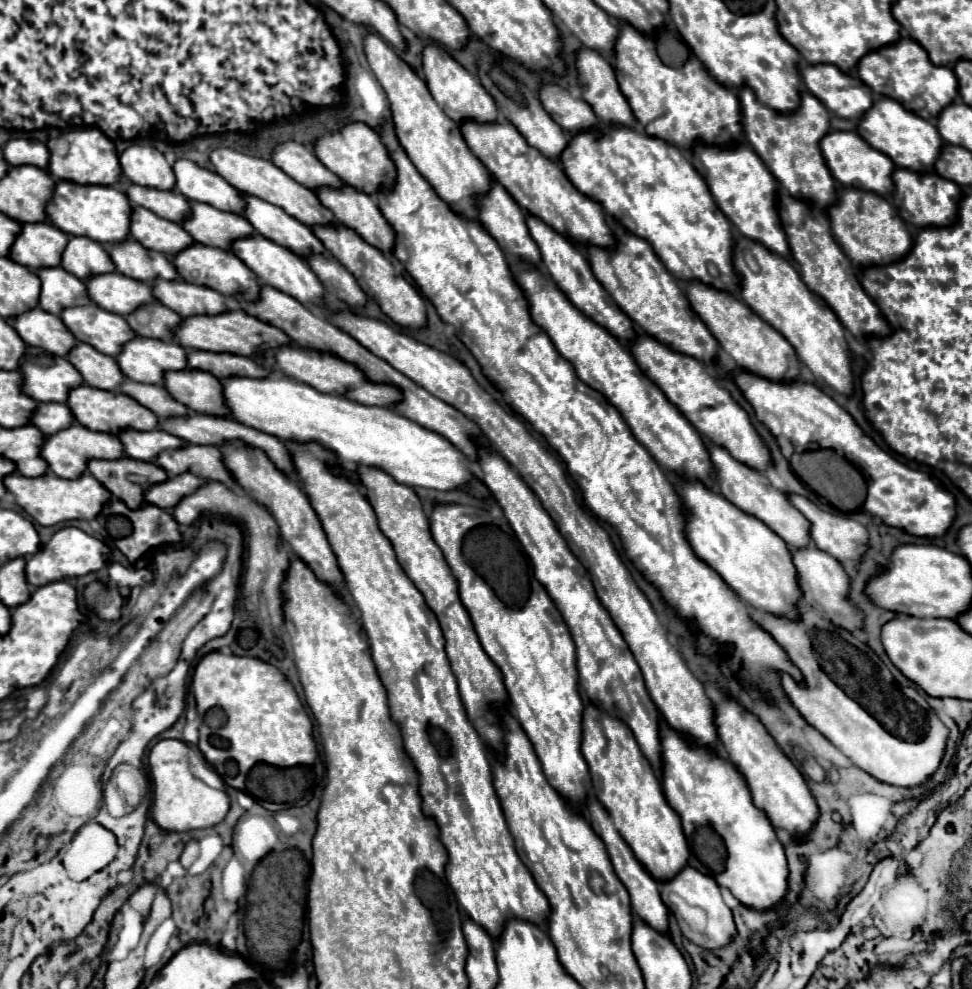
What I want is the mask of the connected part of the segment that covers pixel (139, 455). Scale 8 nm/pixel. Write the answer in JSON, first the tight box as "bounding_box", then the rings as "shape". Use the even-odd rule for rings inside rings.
{"bounding_box":[119,429,183,461],"shape":[[[123,429],[119,435],[119,441],[123,445],[123,451],[131,459],[139,461],[151,461],[165,449],[177,449],[183,445],[181,439],[175,435],[169,435],[165,431],[153,429],[153,431],[135,431],[135,429]]]}

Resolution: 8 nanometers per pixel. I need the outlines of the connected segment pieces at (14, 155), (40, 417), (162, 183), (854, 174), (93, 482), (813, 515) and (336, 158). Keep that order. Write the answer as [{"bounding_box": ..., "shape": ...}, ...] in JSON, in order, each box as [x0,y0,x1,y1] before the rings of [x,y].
[{"bounding_box":[3,139,49,169],"shape":[[[11,139],[3,147],[3,155],[9,165],[35,165],[45,169],[49,163],[47,147],[31,139]]]},{"bounding_box":[31,403,73,435],"shape":[[[37,403],[31,423],[43,435],[53,435],[53,431],[69,427],[73,423],[73,415],[65,403]]]},{"bounding_box":[119,143,175,189],"shape":[[[135,143],[127,147],[119,157],[123,175],[129,177],[135,185],[155,187],[155,189],[173,189],[175,187],[175,175],[171,165],[165,161],[163,153],[159,153],[151,145]]]},{"bounding_box":[821,131,895,195],"shape":[[[829,131],[821,139],[821,153],[825,157],[825,163],[833,175],[833,179],[845,187],[855,187],[863,191],[873,191],[879,195],[893,191],[891,173],[895,169],[895,163],[881,151],[869,147],[857,133],[853,131]]]},{"bounding_box":[3,471,111,525],"shape":[[[17,471],[3,479],[9,493],[15,495],[19,507],[23,507],[39,525],[57,525],[61,521],[71,519],[93,519],[101,511],[101,507],[111,499],[109,491],[91,475],[83,473],[77,479],[61,479],[57,475],[45,473],[41,477],[23,477]]]},{"bounding_box":[787,493,867,563],"shape":[[[789,493],[787,495],[789,503],[799,509],[805,519],[811,523],[811,529],[809,529],[809,535],[811,535],[811,541],[815,547],[819,547],[821,551],[827,551],[829,555],[833,555],[837,561],[851,561],[851,563],[857,563],[861,559],[861,555],[865,553],[865,547],[867,547],[867,529],[849,519],[847,515],[835,515],[835,513],[829,513],[829,511],[823,511],[819,509],[813,501],[809,501],[807,497],[803,495],[797,495],[797,493]]]},{"bounding_box":[315,123,395,195],"shape":[[[349,123],[341,129],[323,133],[315,141],[315,155],[343,183],[349,183],[355,189],[365,191],[367,195],[375,193],[379,185],[391,185],[395,179],[395,167],[389,159],[385,145],[379,141],[379,135],[365,123]]]}]

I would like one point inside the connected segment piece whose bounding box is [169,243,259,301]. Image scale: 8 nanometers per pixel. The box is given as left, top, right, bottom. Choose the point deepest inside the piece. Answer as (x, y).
(220, 270)

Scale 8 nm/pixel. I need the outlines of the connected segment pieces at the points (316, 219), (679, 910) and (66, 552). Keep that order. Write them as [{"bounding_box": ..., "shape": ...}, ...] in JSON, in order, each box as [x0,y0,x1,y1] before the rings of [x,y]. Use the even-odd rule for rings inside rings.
[{"bounding_box":[209,147,335,227],"shape":[[[219,147],[219,149],[215,149],[209,155],[209,161],[215,167],[215,173],[221,175],[237,191],[249,193],[253,197],[265,199],[267,203],[273,203],[273,205],[281,207],[285,213],[293,215],[295,219],[301,219],[301,223],[305,223],[309,227],[325,225],[325,223],[333,223],[335,221],[333,213],[321,205],[321,201],[317,199],[317,195],[311,189],[307,189],[301,183],[293,181],[289,175],[285,175],[279,167],[275,167],[267,159],[245,155],[245,153],[239,153],[235,149],[229,149],[229,147]]]},{"bounding_box":[661,867,735,949],"shape":[[[683,867],[675,877],[661,883],[661,898],[681,926],[682,934],[703,949],[719,949],[735,935],[731,909],[723,903],[719,885],[713,877],[699,873],[695,867]]]},{"bounding_box":[25,527,111,587],"shape":[[[63,527],[49,539],[49,543],[43,549],[39,549],[35,555],[27,557],[25,575],[27,575],[29,585],[41,587],[45,583],[53,583],[53,581],[61,581],[67,577],[79,577],[79,575],[87,575],[91,571],[99,571],[109,561],[111,561],[111,549],[105,543],[83,533],[77,527]]]}]

